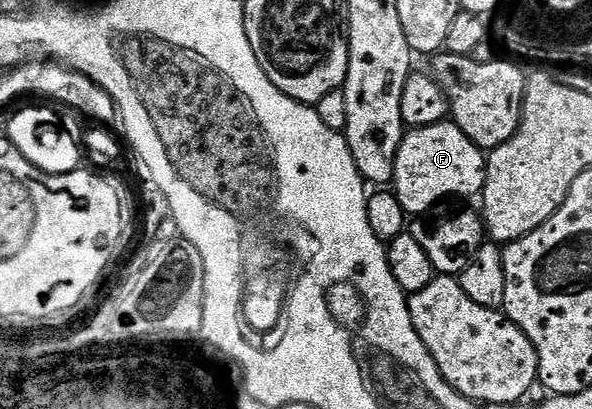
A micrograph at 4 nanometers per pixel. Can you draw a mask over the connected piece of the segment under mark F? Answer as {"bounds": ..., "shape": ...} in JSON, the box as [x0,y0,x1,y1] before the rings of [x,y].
{"bounds":[393,120,487,215],"shape":[[[450,120],[437,125],[404,132],[395,156],[393,192],[409,215],[423,213],[446,197],[478,198],[485,187],[487,158],[480,149]]]}

